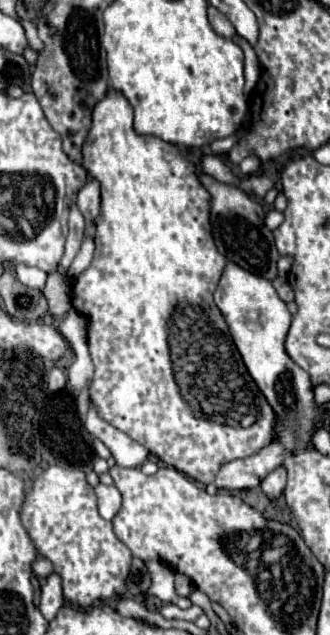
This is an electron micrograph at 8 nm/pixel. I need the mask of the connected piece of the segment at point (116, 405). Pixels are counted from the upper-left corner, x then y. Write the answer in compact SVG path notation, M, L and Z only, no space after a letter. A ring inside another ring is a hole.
M110 89L108 97L102 99L96 107L94 107L94 117L92 117L92 129L86 137L86 145L82 149L82 167L100 181L102 185L102 209L100 215L96 219L96 251L94 251L94 259L90 263L90 267L86 271L82 271L74 283L72 283L72 305L74 309L86 317L88 321L88 349L90 349L90 357L94 361L94 379L90 383L90 403L96 407L98 415L108 421L110 425L118 427L120 431L124 431L126 435L130 435L136 443L144 445L152 455L156 455L158 459L162 459L166 465L176 467L178 471L182 471L184 475L208 485L214 483L220 467L228 461L240 459L240 457L248 457L254 455L258 449L262 449L262 445L268 445L270 437L272 437L272 425L274 425L274 413L270 409L270 405L266 403L264 395L260 393L260 389L256 387L256 383L252 381L252 377L248 375L240 353L236 351L230 335L228 335L228 327L222 313L218 311L218 307L212 303L212 293L220 281L220 275L224 271L226 259L218 253L212 233L210 233L210 221L208 221L208 207L210 207L210 193L202 187L202 183L198 181L198 175L194 171L194 165L186 161L186 157L178 151L176 145L166 143L158 137L150 137L150 135L138 135L133 127L133 109L130 103L122 97L122 93ZM172 379L178 385L178 393L172 393Z

